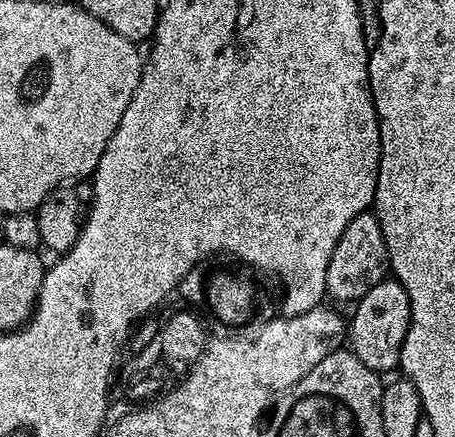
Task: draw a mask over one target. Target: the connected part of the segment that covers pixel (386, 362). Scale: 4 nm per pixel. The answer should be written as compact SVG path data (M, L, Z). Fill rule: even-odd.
M389 276L384 281L374 284L366 296L355 303L356 310L350 314L346 326L346 342L352 353L366 364L366 368L375 370L377 374L387 375L387 370L395 371L400 364L402 344L406 340L406 332L410 328L410 296L401 282Z

